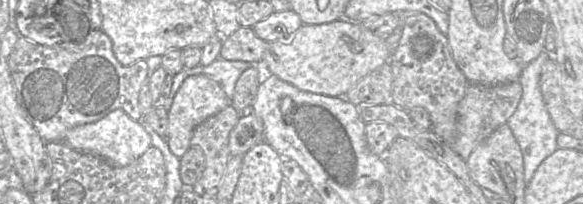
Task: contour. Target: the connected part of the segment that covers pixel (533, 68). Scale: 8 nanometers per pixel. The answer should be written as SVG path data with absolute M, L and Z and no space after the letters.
M544 48L536 59L523 66L519 78L522 86L522 97L515 112L507 121L523 155L524 181L526 185L532 179L535 170L541 162L554 153L558 148L557 136L559 131L555 127L548 113L540 90L542 68L549 58L556 60L555 50L547 51Z

